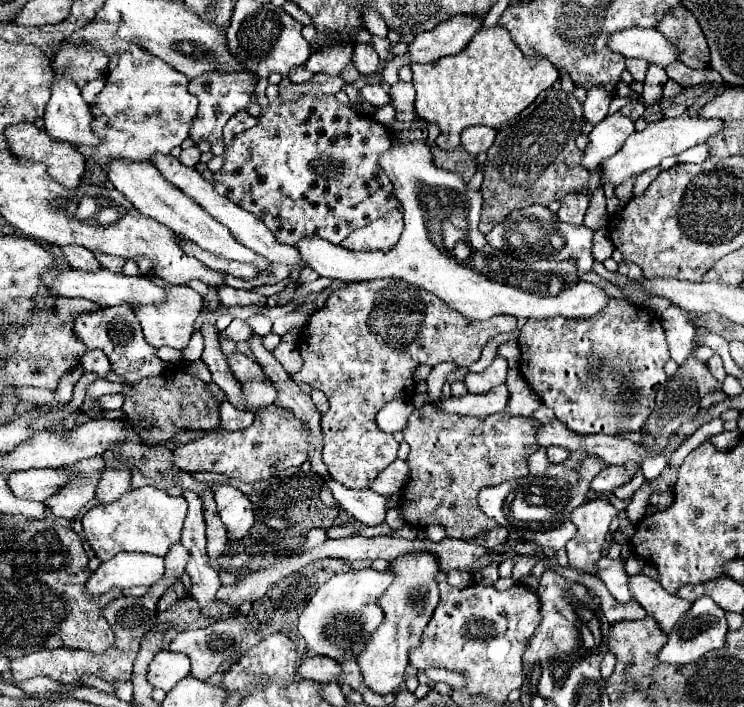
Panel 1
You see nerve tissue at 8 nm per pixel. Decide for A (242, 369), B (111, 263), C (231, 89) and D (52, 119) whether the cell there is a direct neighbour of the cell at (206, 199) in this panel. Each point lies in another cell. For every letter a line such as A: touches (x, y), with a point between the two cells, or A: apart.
A: apart
B: apart
C: apart
D: apart

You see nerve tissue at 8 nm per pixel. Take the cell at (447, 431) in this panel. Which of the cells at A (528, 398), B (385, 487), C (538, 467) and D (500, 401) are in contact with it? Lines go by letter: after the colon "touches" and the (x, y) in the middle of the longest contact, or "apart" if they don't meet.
A: touches (517, 415)
B: touches (408, 473)
C: touches (527, 459)
D: touches (465, 415)

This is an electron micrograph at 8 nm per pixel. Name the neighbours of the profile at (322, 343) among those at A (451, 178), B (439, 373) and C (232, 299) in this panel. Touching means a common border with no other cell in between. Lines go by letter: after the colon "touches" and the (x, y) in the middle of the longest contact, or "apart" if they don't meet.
A: touches (435, 295)
B: touches (446, 361)
C: apart

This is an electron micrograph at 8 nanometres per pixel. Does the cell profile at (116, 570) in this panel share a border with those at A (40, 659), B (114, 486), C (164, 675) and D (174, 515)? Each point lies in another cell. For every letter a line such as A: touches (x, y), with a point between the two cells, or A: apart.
A: touches (162, 575)
B: apart
C: apart
D: touches (132, 552)

